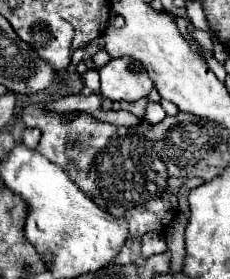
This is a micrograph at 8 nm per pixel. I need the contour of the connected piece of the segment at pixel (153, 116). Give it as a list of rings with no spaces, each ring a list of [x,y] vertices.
[[[149,102],[143,120],[149,122],[149,124],[157,124],[157,122],[161,122],[161,118],[165,118],[165,116],[167,116],[167,114],[165,114],[165,110],[163,110],[163,106],[161,106],[159,102]]]

